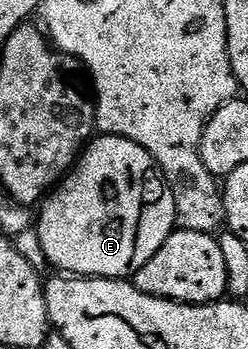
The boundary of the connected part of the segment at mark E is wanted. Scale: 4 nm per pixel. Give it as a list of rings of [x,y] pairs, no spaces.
[[[111,134],[95,137],[83,149],[78,161],[53,187],[40,209],[36,214],[36,230],[38,226],[38,246],[43,256],[58,269],[55,271],[83,278],[129,279],[160,252],[178,220],[174,187],[158,167],[158,161],[140,144]]]

